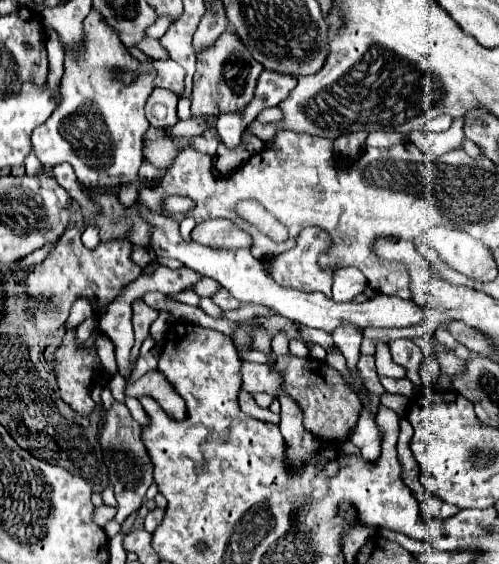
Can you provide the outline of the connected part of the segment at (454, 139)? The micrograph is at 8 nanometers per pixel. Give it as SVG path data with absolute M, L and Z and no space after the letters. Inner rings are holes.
M456 118L454 124L446 132L432 132L432 130L420 130L412 132L412 142L424 152L424 154L446 154L450 150L462 148L464 132L462 132L462 120Z

